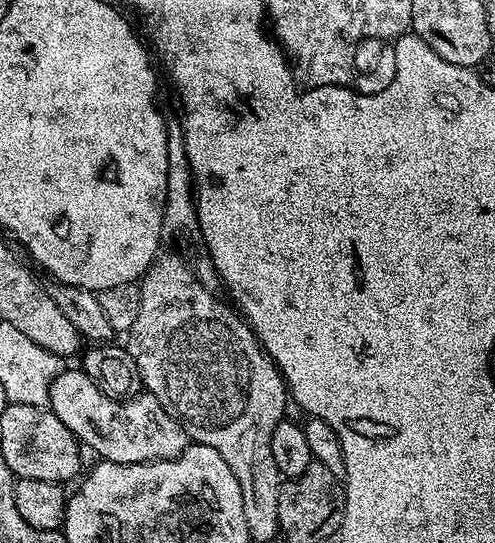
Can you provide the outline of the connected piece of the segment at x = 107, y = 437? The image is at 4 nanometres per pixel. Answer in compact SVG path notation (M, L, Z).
M80 367L62 368L61 372L54 377L49 388L48 408L52 409L53 414L63 423L63 427L67 427L75 434L80 444L93 447L98 452L100 460L115 465L143 465L151 461L170 461L172 457L178 457L191 441L184 424L177 419L173 419L169 425L169 433L165 433L166 410L158 397L141 391L128 401L116 401L103 395L103 391L99 391L99 387L95 387L95 383L91 383L91 379Z

